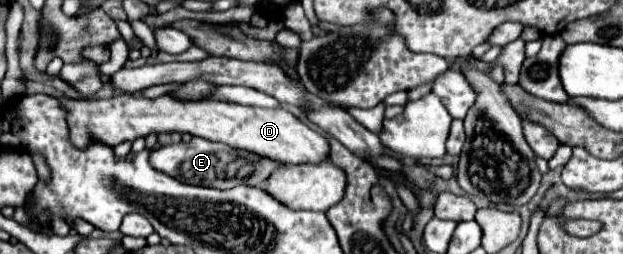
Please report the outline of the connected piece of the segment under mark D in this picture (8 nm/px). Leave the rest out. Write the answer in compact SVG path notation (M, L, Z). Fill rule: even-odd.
M114 95L110 99L68 99L56 97L62 107L66 107L66 123L70 127L70 141L74 147L82 149L90 141L106 143L116 147L124 141L134 141L138 137L148 137L150 133L190 133L194 137L222 141L234 149L252 151L256 155L266 155L288 165L296 163L320 163L328 157L328 141L312 131L306 123L296 119L284 109L260 109L246 107L240 103L218 101L218 99L200 99L200 101L178 101L170 95L158 99L146 99L138 95ZM284 155L284 157L272 157Z

